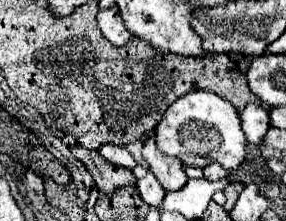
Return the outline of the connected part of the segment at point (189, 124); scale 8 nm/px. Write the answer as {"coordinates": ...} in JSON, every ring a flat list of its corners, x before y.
{"coordinates":[[189,92,177,98,155,126,155,142,163,154,195,168,205,168,207,164,217,162,225,170,231,170,241,166,247,158,247,140,241,130,239,114,227,100,211,92]]}

